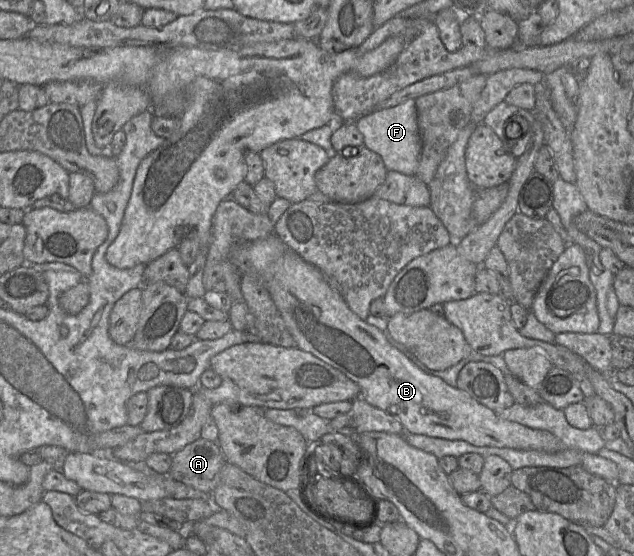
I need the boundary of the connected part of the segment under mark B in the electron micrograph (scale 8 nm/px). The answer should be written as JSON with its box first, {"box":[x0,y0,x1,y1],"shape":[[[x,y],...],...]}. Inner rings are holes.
{"box":[229,233,564,453],"shape":[[[275,233],[255,241],[236,243],[229,260],[241,275],[255,275],[263,281],[299,349],[345,374],[359,386],[361,398],[395,416],[405,431],[464,440],[475,446],[547,453],[564,449],[550,432],[504,420],[465,391],[422,371],[387,340],[383,331],[351,311],[339,289]]]}

